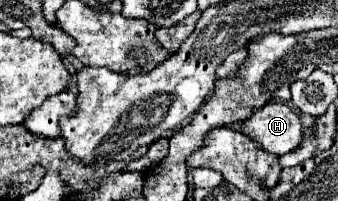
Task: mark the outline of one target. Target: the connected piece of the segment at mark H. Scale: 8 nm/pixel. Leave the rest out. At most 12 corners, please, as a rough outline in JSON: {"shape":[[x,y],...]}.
{"shape":[[270,102],[240,130],[276,156],[296,150],[300,116]]}

